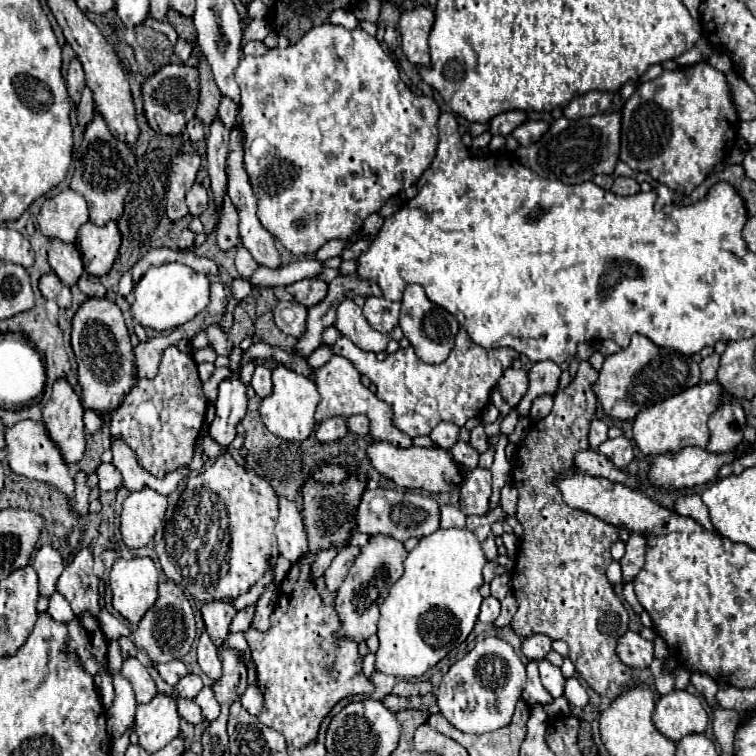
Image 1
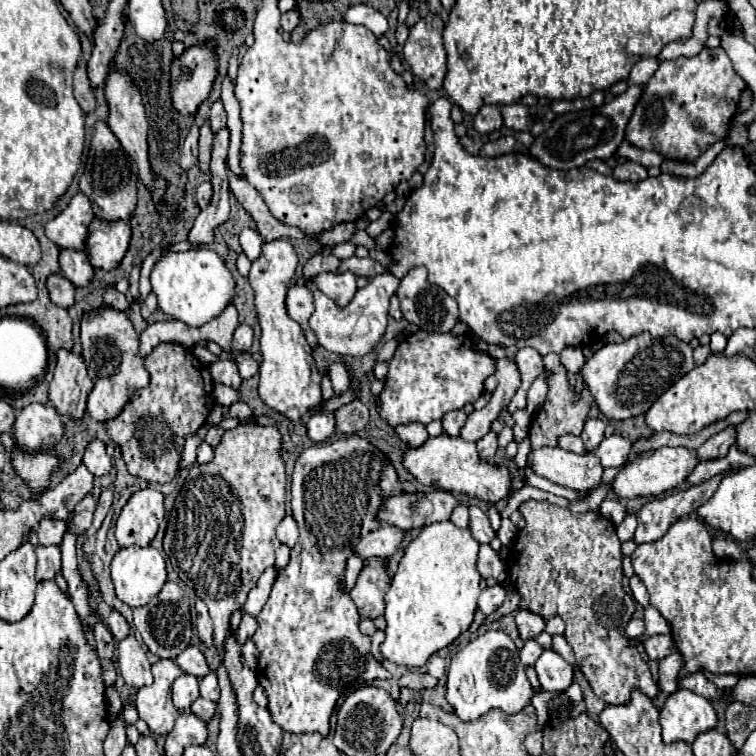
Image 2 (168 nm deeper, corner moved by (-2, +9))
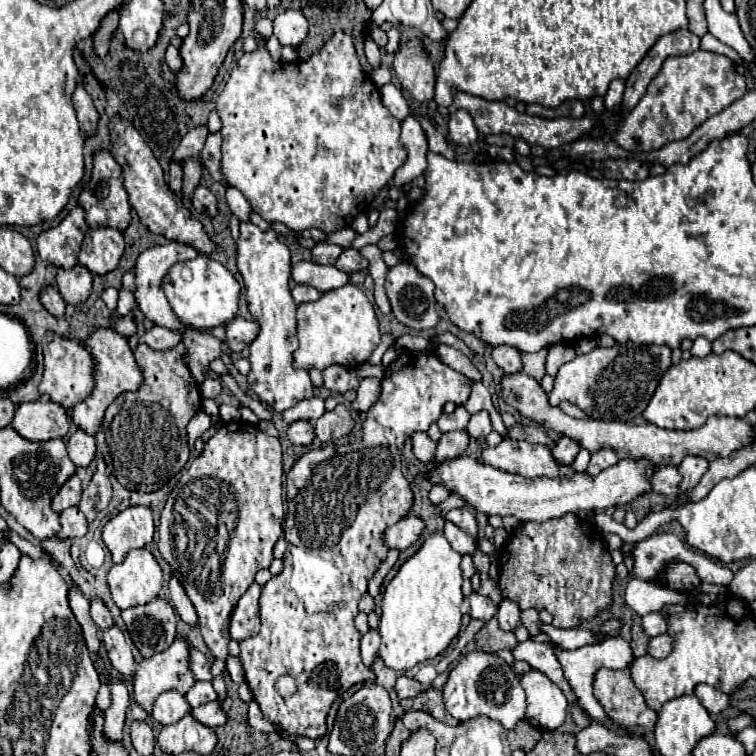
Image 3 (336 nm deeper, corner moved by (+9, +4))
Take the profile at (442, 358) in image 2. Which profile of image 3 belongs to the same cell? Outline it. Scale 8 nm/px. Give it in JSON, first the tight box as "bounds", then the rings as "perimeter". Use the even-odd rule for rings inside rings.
{"bounds":[240,349,468,739],"perimeter":[[[404,349],[384,373],[382,393],[362,423],[362,441],[336,453],[334,457],[328,457],[328,447],[312,449],[290,469],[286,477],[288,515],[284,523],[284,569],[262,587],[260,633],[252,639],[240,641],[240,663],[244,667],[244,677],[256,703],[260,705],[260,711],[264,713],[264,719],[278,723],[292,735],[318,739],[326,733],[326,715],[338,695],[356,683],[374,681],[372,669],[360,659],[362,635],[354,627],[354,617],[358,615],[358,601],[362,593],[366,593],[368,581],[390,551],[390,547],[382,541],[384,531],[406,517],[414,503],[412,487],[402,475],[402,447],[412,433],[428,431],[428,425],[438,421],[444,403],[452,401],[456,405],[464,405],[468,395],[468,377],[444,365],[434,351],[414,353]],[[280,675],[292,675],[298,683],[298,691],[288,699],[280,697],[274,687],[274,681]]]}

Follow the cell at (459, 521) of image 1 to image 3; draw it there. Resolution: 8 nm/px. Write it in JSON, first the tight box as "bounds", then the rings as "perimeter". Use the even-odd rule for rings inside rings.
{"bounds":[444,521,476,555],"perimeter":[[[446,521],[444,537],[448,539],[450,547],[460,555],[472,555],[472,551],[476,551],[476,539],[472,539],[472,535],[468,535],[466,531],[460,531],[460,527],[450,521]]]}

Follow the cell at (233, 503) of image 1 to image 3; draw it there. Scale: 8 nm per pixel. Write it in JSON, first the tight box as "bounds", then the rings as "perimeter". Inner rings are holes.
{"bounds":[160,421,284,701],"perimeter":[[[246,421],[240,423],[224,423],[220,431],[206,441],[204,451],[194,459],[186,473],[182,473],[178,485],[174,487],[162,517],[160,517],[160,553],[172,567],[172,573],[184,585],[190,601],[198,613],[200,633],[214,653],[212,665],[212,685],[220,695],[220,701],[226,695],[226,685],[222,681],[222,673],[228,657],[230,643],[230,617],[244,595],[244,591],[254,583],[256,571],[270,567],[272,549],[276,541],[282,537],[282,521],[284,521],[284,505],[282,505],[282,449],[276,437],[266,435],[256,425]]]}

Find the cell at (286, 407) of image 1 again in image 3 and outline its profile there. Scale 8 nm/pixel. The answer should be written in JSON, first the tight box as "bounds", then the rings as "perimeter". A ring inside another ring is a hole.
{"bounds":[238,221,312,411],"perimeter":[[[250,221],[240,223],[238,237],[238,271],[246,283],[248,309],[260,325],[260,333],[250,345],[250,389],[268,403],[274,411],[286,411],[296,403],[312,397],[312,383],[308,371],[292,367],[292,353],[296,351],[296,303],[290,295],[290,251],[278,241],[272,229],[262,231]]]}

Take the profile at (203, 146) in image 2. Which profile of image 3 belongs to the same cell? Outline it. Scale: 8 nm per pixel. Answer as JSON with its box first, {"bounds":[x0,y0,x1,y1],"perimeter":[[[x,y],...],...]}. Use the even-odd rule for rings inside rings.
{"bounds":[182,159,202,199],"perimeter":[[[188,159],[184,163],[184,185],[182,185],[182,193],[186,199],[192,197],[194,189],[198,187],[202,179],[202,167],[200,167],[200,161],[198,159]]]}

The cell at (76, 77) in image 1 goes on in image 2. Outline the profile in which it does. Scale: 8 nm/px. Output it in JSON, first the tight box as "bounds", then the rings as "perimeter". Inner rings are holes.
{"bounds":[75,62,95,112],"perimeter":[[[79,62],[75,74],[75,98],[79,102],[79,106],[89,112],[95,108],[95,98],[93,98],[93,90],[89,86],[89,80],[87,80],[87,72],[85,72],[85,62]]]}

